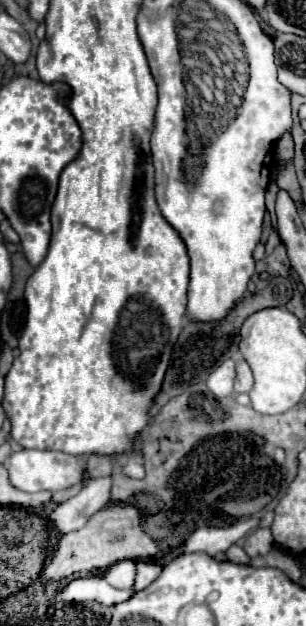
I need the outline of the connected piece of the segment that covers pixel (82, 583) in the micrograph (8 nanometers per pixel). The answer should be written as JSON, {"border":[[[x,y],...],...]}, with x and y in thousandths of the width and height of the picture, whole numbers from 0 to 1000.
{"border":[[[291,920],[291,923],[252,923],[219,930],[193,946],[186,958],[225,958],[225,962],[271,962],[271,958],[317,958],[343,968],[369,968],[382,962],[415,958],[435,949],[435,942],[389,942],[350,933],[337,920]]]}

